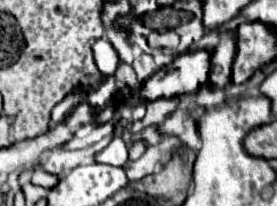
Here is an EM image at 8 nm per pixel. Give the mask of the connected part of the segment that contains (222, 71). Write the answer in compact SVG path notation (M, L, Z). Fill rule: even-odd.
M227 31L221 35L221 43L211 55L211 85L215 89L225 89L231 79L231 63L235 55L235 33Z

